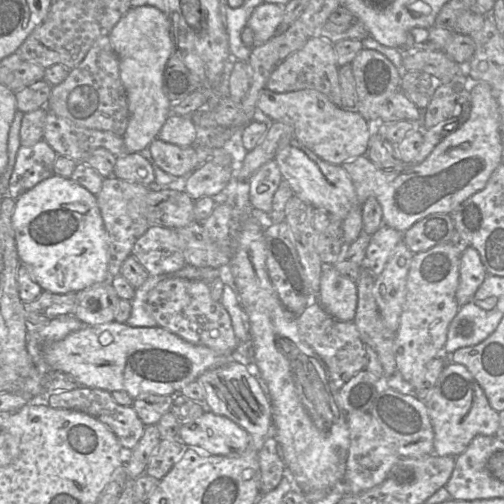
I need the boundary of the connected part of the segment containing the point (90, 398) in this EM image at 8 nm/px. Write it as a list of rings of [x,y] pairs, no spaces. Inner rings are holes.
[[[78,387],[71,391],[58,391],[48,394],[43,401],[52,408],[77,410],[96,418],[115,434],[126,453],[138,444],[144,434],[146,426],[142,423],[134,408],[117,404],[112,394],[106,390]]]

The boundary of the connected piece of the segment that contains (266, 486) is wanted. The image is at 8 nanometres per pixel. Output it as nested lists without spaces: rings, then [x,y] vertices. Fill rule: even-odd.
[[[271,434],[259,452],[261,494],[275,489],[284,477],[285,464],[279,453],[279,443]]]

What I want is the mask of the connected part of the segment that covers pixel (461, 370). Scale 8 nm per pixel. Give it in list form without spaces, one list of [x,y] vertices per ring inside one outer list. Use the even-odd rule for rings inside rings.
[[[447,363],[425,404],[434,431],[433,454],[440,457],[457,457],[475,436],[495,436],[499,426],[499,412],[489,405],[482,388],[461,364]]]

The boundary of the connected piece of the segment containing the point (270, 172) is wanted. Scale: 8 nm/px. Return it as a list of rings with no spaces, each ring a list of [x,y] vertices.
[[[275,159],[263,164],[250,178],[250,203],[254,208],[269,213],[272,200],[283,177]]]

